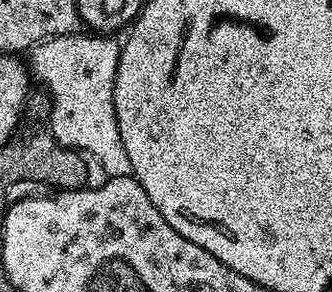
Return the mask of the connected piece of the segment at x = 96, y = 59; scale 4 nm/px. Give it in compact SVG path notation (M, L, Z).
M76 32L53 36L29 52L32 75L43 81L51 96L49 130L64 148L76 148L99 159L110 179L132 175L131 160L115 116L114 88L122 43L113 36Z

